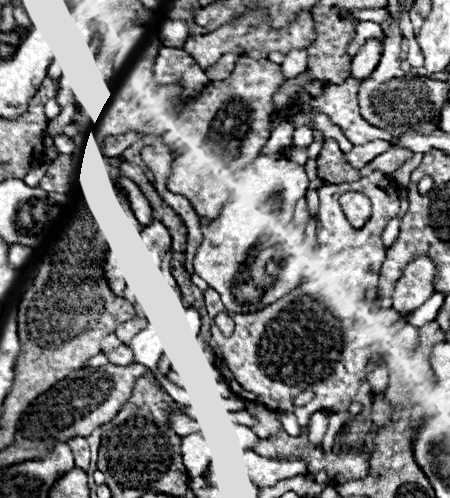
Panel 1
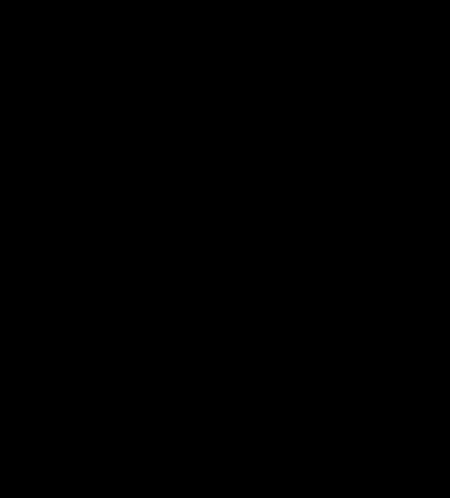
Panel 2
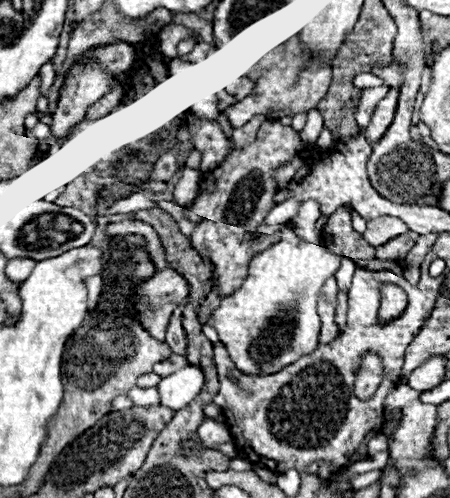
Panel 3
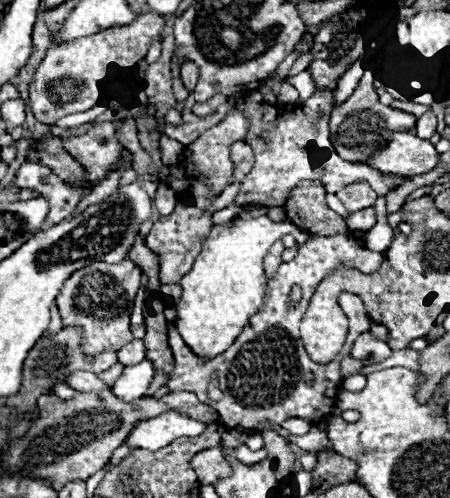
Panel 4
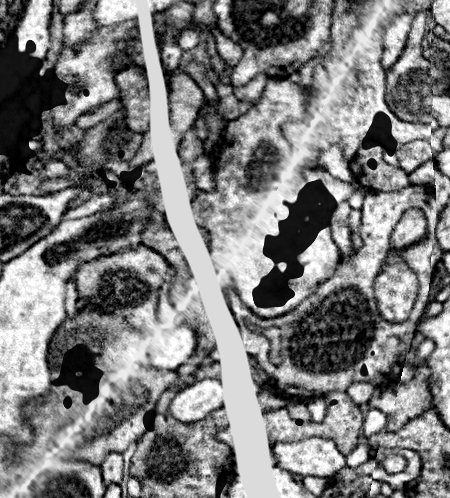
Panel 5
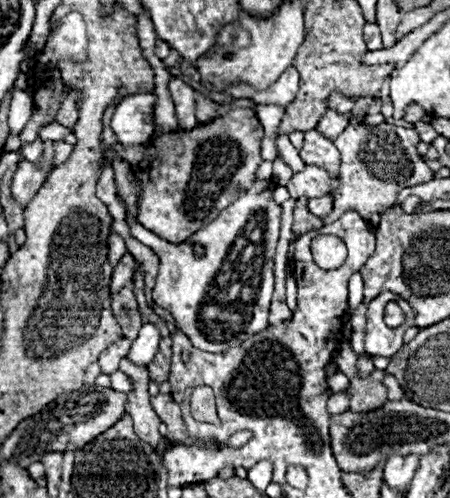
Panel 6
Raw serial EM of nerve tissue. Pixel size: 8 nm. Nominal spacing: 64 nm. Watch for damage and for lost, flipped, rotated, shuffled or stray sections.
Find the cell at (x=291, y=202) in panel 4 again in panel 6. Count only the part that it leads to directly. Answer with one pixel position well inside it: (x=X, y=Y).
(x=305, y=222)

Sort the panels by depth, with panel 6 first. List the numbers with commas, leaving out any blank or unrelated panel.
6, 1, 3, 5, 4

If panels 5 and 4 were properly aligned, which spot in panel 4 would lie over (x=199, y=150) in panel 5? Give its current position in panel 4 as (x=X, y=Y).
(x=157, y=166)

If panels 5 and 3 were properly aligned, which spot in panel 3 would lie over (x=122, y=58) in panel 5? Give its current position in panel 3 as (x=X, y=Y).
(x=128, y=55)

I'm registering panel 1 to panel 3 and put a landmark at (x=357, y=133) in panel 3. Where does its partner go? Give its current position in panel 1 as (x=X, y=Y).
(x=345, y=66)

